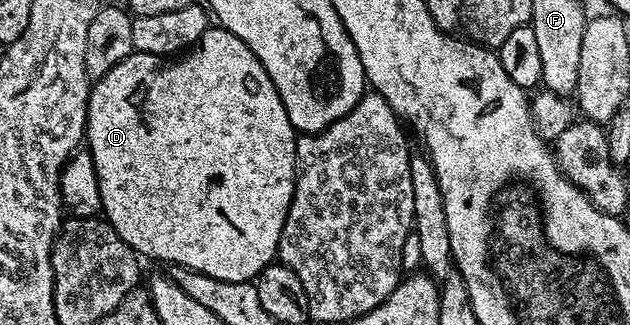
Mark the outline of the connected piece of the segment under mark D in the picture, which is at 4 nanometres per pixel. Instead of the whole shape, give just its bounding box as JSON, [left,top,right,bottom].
[85,25,297,283]

